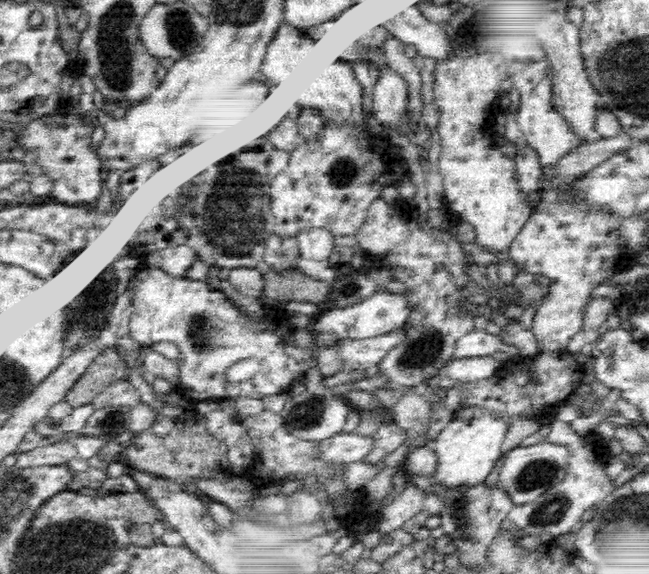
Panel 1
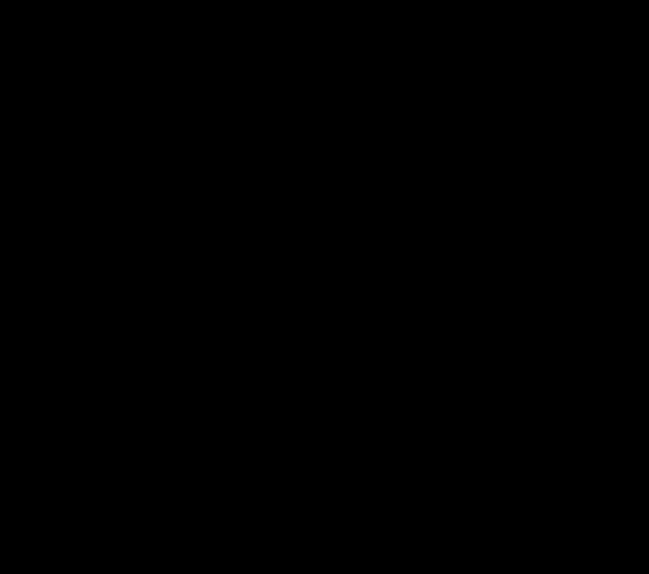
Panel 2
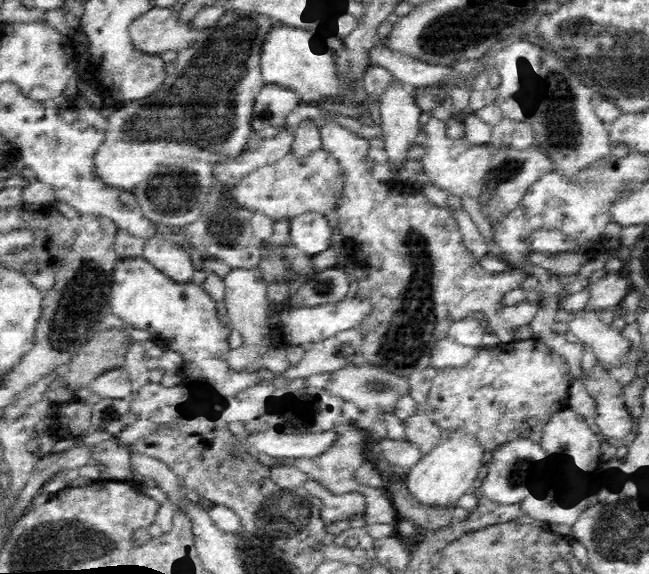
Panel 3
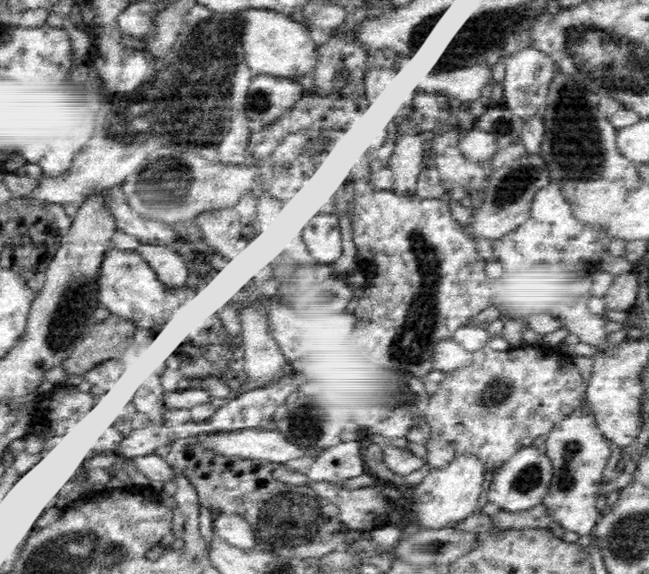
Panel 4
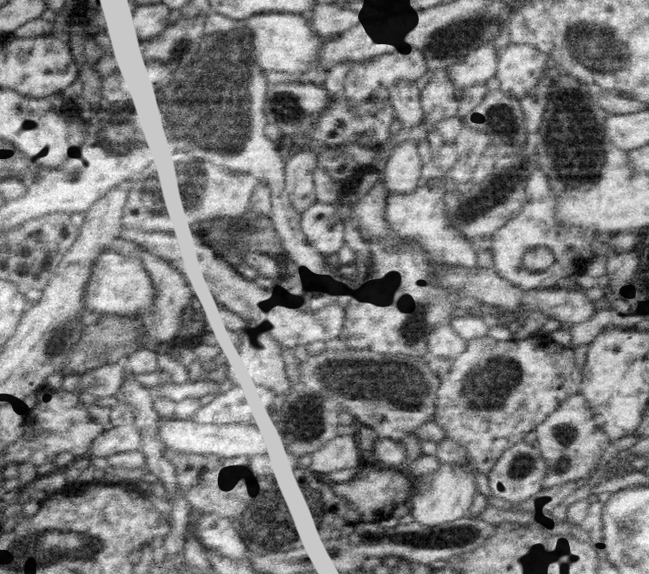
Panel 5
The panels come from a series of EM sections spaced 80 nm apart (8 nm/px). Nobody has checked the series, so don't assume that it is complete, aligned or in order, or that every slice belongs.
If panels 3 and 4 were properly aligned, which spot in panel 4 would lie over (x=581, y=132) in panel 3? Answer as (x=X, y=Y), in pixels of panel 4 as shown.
(x=592, y=141)

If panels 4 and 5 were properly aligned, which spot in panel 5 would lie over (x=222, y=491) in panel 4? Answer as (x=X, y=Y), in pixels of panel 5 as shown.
(x=206, y=488)

